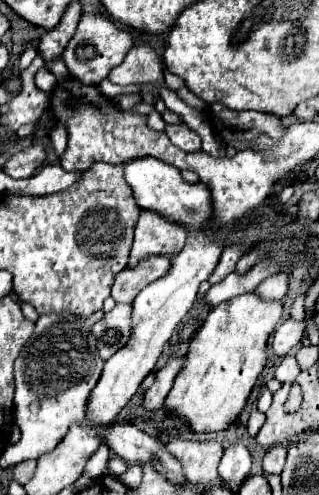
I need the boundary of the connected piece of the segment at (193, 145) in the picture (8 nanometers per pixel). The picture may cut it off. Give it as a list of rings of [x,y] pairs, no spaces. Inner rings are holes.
[[[184,123],[168,125],[164,131],[166,131],[168,139],[170,139],[174,145],[186,152],[195,152],[201,149],[201,138],[198,137],[190,127],[186,127]]]

